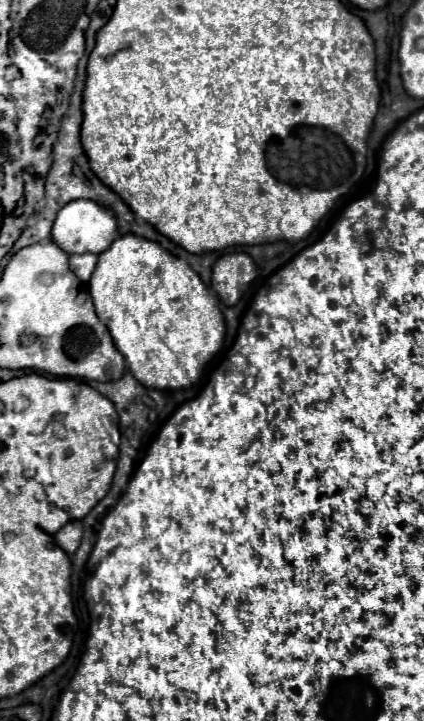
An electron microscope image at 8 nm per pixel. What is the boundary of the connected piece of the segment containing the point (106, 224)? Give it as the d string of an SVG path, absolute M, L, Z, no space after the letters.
M77 199L77 201L71 201L67 203L55 223L53 223L53 231L51 231L51 237L53 241L67 253L81 253L81 255L71 255L69 257L69 265L71 265L71 271L83 281L87 283L95 265L97 265L97 255L103 253L107 247L111 247L111 243L115 241L115 237L119 235L119 223L117 223L117 217L113 211L109 211L107 207L103 207L101 203L97 201L91 201L91 199Z

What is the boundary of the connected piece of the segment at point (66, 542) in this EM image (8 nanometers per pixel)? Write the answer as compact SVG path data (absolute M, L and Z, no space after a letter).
M71 521L65 527L61 527L53 537L55 543L59 543L59 547L63 547L63 551L67 551L67 555L71 557L81 543L81 535L83 535L81 521Z

